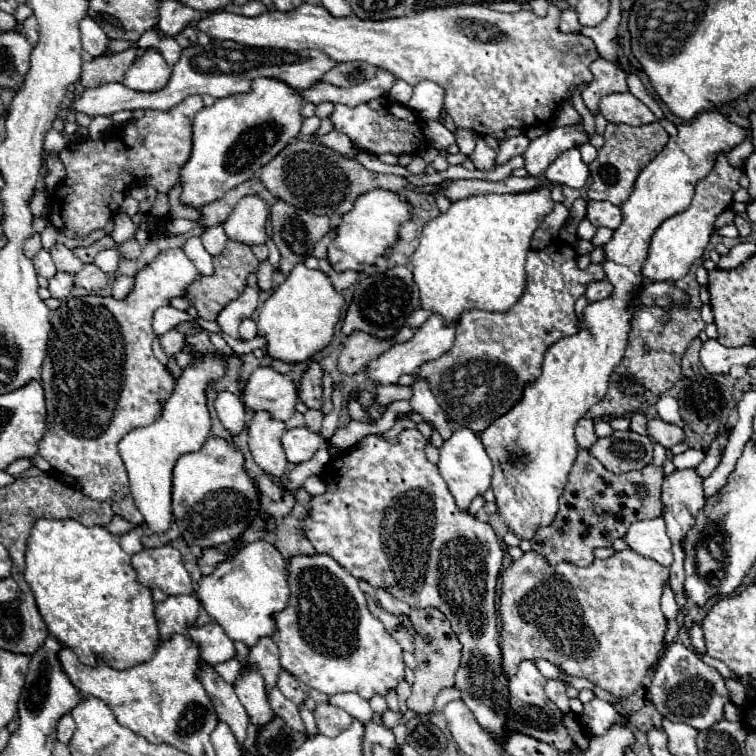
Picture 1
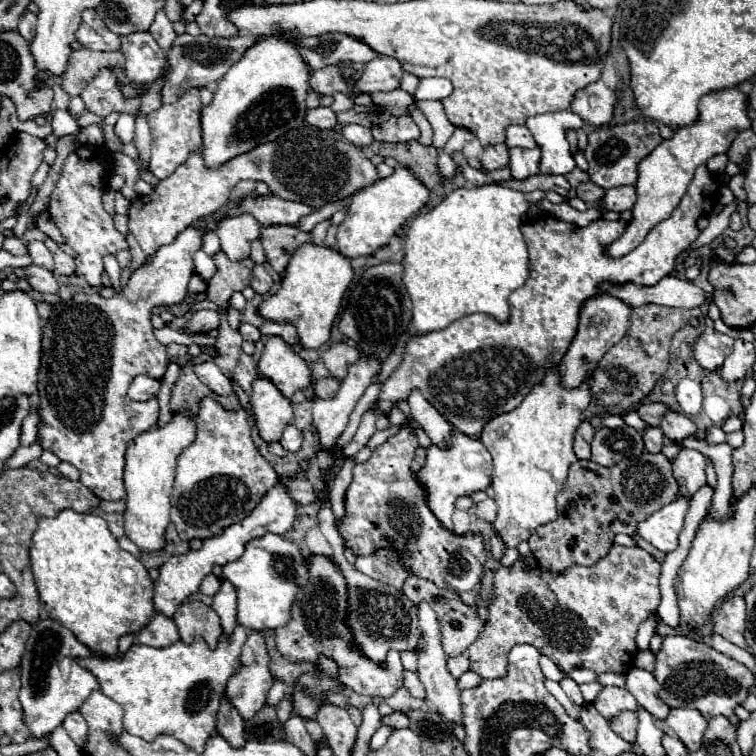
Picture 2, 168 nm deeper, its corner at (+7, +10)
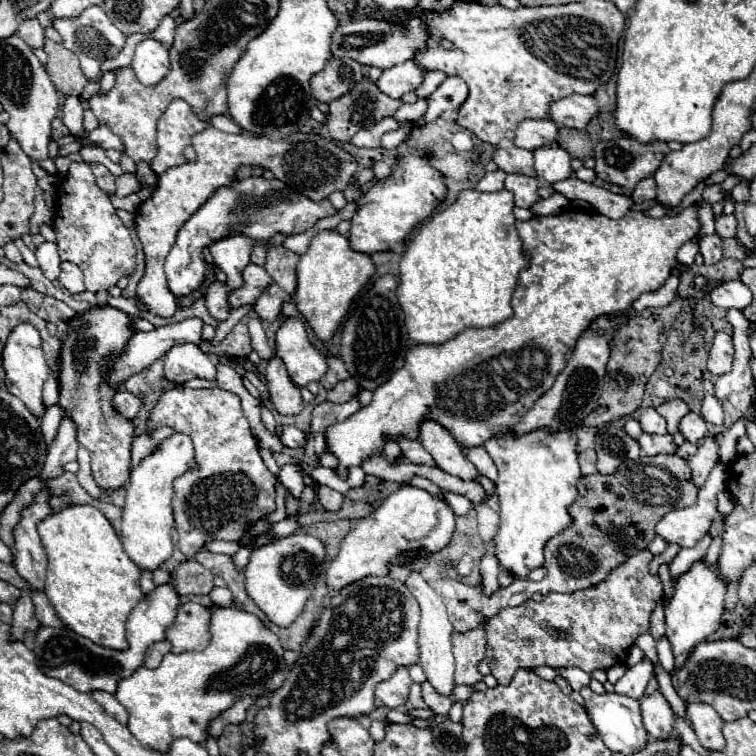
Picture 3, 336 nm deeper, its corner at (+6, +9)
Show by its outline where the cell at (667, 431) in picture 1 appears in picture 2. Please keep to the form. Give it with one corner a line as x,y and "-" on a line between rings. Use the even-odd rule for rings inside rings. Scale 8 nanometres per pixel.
668,412
660,428
670,440
684,440
696,434
696,424
686,414
678,414
678,412

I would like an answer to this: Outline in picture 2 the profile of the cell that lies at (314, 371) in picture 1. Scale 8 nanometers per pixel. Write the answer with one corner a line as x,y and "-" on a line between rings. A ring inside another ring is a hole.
322,378
322,380
318,380
314,384
314,394
318,398
334,398
338,388
340,388
340,380
336,380
336,378

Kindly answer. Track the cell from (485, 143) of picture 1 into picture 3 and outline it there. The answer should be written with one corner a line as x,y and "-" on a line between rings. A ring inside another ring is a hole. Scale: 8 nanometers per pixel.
511,147
511,149
497,149
493,153
493,161
497,163
499,169
505,173
525,173
525,175
535,175
533,169
533,153
527,149

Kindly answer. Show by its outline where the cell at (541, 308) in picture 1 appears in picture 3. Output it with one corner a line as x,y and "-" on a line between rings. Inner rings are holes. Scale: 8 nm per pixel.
689,205
679,215
665,215
661,219
651,219
641,211
629,211
621,219
609,219
591,211
571,209
561,215
517,221
515,227
523,245
531,249
531,265
519,273
513,291
513,317
495,327
469,327
441,345
413,345
405,355
405,365
373,391
373,399
367,407
361,407
355,415
329,427
327,447
339,459
339,477
347,477
349,465
361,465
365,457
381,453
385,443
383,433
395,439
399,435
415,439
417,427
425,417
447,427
463,447
479,447
493,435
509,431
553,385
557,373
573,353
577,337
595,317
605,313
623,315
639,295
657,291
667,281
671,269
677,265
675,255
679,247
695,237
699,221
697,205

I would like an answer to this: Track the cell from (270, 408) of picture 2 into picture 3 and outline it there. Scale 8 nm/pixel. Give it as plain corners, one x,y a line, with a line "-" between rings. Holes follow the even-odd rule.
273,357
265,371
269,401
273,403
275,411
281,415
297,415
303,409
303,399
299,389
289,381
285,365
281,359

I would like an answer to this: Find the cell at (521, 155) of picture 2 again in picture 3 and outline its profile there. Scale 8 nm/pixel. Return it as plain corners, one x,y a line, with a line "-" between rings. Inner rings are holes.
507,175
505,189
509,189
515,195
517,207
533,207
533,203
539,201
539,197
537,197
537,177

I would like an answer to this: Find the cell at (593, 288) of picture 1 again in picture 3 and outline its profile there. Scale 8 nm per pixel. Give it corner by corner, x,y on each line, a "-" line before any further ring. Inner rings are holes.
727,281
727,283
721,283
719,287
715,287
711,293
711,303
717,305
717,307
723,307
723,309
745,309
753,295
749,291
749,287
745,287
741,281

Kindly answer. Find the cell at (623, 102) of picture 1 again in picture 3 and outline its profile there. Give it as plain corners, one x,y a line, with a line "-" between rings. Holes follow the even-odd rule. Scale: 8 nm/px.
569,95
551,107
551,119
563,127
585,129
597,115
595,95

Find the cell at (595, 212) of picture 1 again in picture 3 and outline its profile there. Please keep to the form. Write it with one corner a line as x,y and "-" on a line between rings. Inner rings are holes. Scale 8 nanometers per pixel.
653,177
643,179
641,183
637,183
637,187
629,193
629,197
633,199
633,203
643,203
643,201
655,199
655,183
653,183

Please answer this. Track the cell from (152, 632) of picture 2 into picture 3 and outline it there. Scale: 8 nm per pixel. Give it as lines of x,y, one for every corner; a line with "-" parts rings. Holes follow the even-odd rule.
165,639
165,641
159,641
155,645
151,645
145,653
145,665
147,667
157,667
157,663
163,659
163,655
167,655
171,651
171,643

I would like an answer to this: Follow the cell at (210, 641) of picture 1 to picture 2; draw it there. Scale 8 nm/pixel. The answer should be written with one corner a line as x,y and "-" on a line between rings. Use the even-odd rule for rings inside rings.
184,602
178,608
174,622
178,626
180,640
192,642
192,636
202,636
214,648
222,634
218,614
204,602

